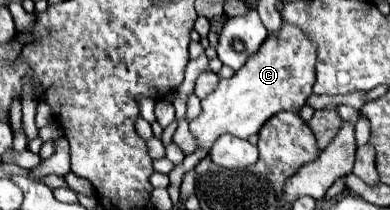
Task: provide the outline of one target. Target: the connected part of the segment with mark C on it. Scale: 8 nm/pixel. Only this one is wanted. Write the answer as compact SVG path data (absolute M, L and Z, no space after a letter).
M285 24L277 36L269 36L259 52L235 72L233 78L221 80L219 86L201 100L201 114L189 122L189 130L197 140L197 148L211 150L213 142L223 134L249 138L277 112L299 112L313 94L315 84L315 44L297 26Z

